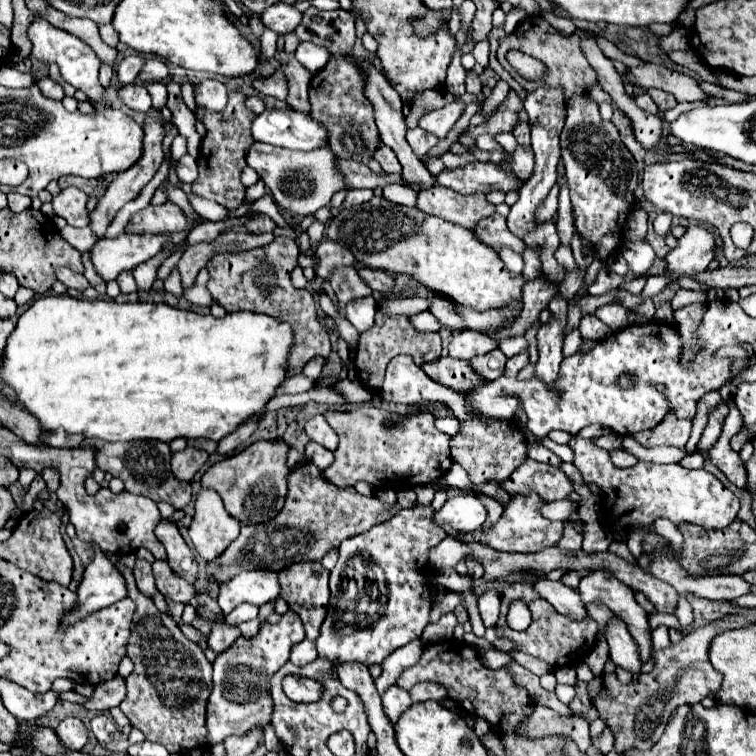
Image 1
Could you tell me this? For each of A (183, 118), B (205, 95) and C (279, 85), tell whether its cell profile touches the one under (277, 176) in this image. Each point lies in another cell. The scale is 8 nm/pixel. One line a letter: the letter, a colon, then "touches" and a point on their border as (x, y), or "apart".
A: apart
B: apart
C: apart

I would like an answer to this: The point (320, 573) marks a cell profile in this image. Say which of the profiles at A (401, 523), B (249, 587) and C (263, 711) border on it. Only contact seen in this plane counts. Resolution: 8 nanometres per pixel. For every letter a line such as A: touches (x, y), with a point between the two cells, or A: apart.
A: touches (328, 607)
B: touches (279, 584)
C: touches (301, 621)

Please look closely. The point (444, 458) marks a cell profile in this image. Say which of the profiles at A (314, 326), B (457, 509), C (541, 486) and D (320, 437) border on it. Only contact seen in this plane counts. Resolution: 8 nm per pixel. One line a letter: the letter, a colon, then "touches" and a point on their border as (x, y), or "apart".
A: apart
B: apart
C: apart
D: touches (331, 428)

